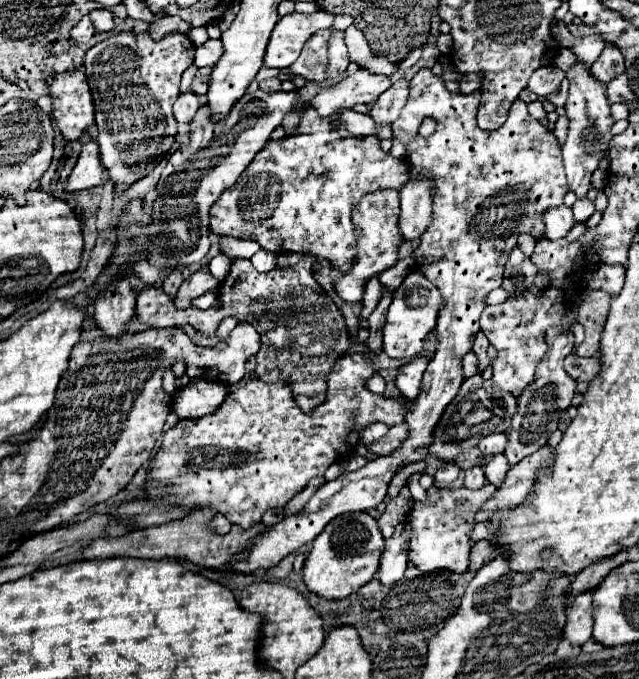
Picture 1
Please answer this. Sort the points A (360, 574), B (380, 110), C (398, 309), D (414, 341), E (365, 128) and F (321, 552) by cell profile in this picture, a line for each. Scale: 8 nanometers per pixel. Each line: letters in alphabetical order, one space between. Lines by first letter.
A F
B
C D
E

